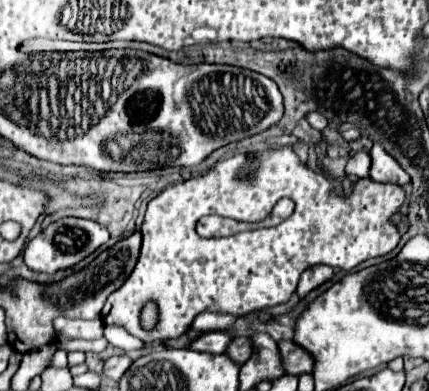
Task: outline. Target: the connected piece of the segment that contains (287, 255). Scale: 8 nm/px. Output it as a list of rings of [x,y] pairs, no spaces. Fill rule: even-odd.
[[[284,146],[272,152],[258,152],[254,154],[258,160],[258,172],[252,180],[238,180],[236,172],[238,168],[244,166],[248,156],[236,154],[226,158],[224,162],[214,164],[206,174],[194,176],[182,184],[168,186],[162,194],[158,194],[154,200],[148,202],[144,224],[140,228],[142,232],[142,252],[138,258],[138,264],[130,278],[110,294],[110,298],[104,304],[102,310],[102,320],[106,324],[116,324],[126,328],[132,336],[140,338],[144,344],[150,342],[162,342],[162,340],[172,340],[180,338],[186,334],[194,322],[194,318],[200,312],[224,312],[224,314],[234,314],[234,316],[246,316],[256,310],[264,310],[276,304],[284,304],[290,300],[294,294],[298,280],[304,270],[326,264],[332,268],[340,268],[350,272],[356,268],[360,262],[376,256],[384,256],[392,252],[398,242],[400,242],[400,232],[396,224],[390,222],[390,216],[400,210],[404,204],[404,190],[398,184],[380,184],[370,178],[358,178],[352,184],[352,194],[350,196],[340,196],[332,182],[310,170],[306,164],[300,162],[292,146]],[[280,198],[292,198],[296,204],[296,210],[286,222],[282,222],[276,228],[266,228],[266,230],[254,230],[254,232],[240,232],[234,236],[226,238],[202,238],[196,234],[196,222],[202,216],[216,214],[216,216],[228,216],[234,220],[260,220],[266,218],[272,210],[272,206]],[[148,300],[154,300],[160,306],[160,322],[154,330],[146,332],[140,328],[140,310],[142,304]]]

